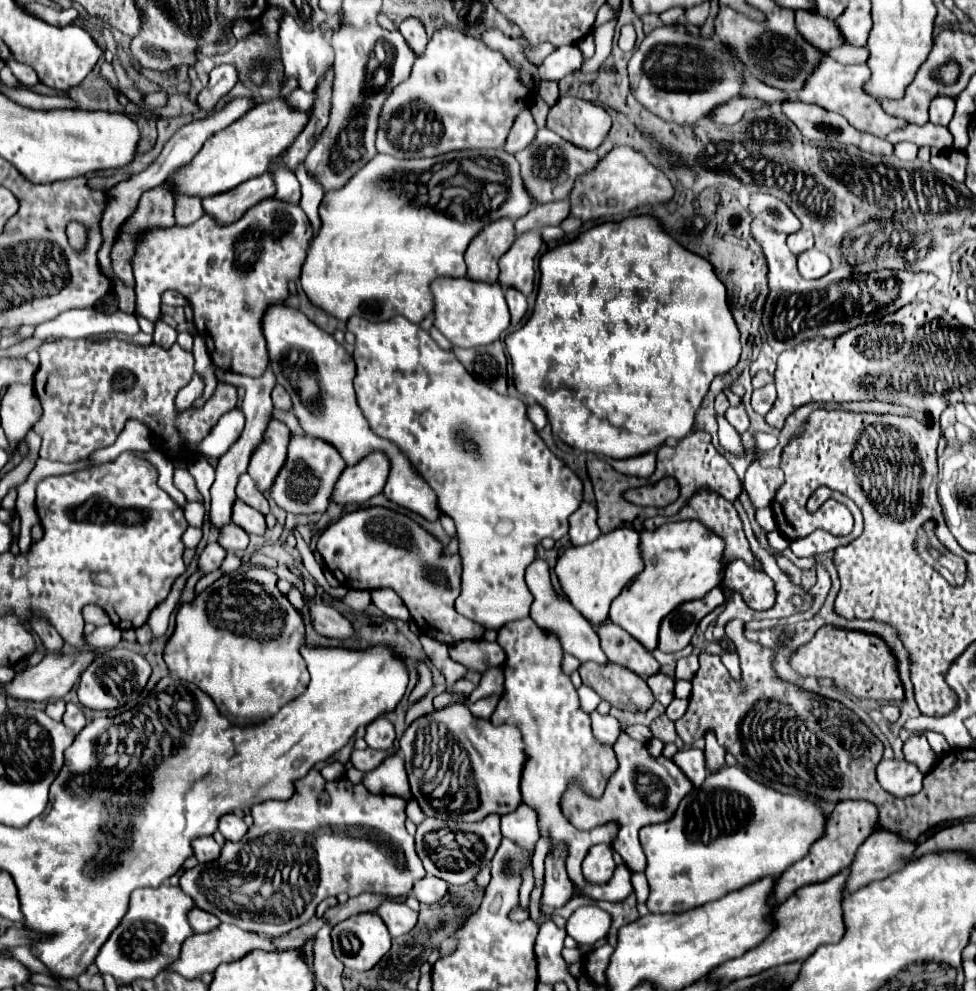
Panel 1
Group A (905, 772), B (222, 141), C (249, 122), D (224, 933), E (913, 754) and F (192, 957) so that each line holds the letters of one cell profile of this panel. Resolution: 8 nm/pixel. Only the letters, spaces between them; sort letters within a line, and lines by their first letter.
A
B C
D F
E

